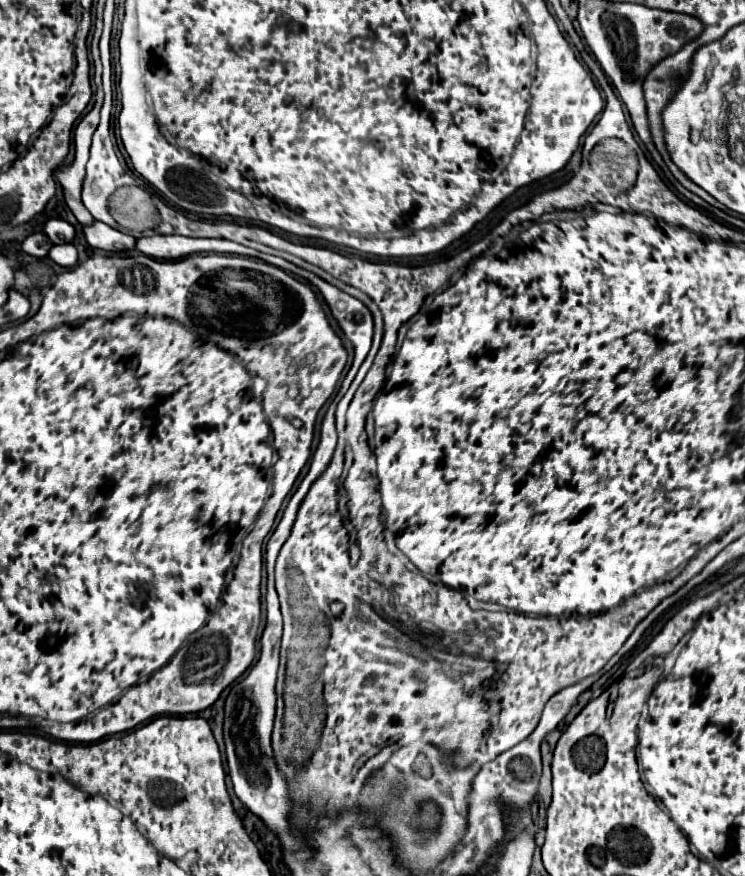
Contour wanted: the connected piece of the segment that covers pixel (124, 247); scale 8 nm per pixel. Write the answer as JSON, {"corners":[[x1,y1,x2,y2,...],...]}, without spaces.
{"corners":[[94,222,92,226,84,226,84,236,92,248,100,248,106,252,130,252,134,250,136,242,134,236,114,230,104,222]]}

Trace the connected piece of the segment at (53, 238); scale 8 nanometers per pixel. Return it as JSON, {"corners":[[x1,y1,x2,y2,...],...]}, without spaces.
{"corners":[[48,220,44,224,44,234,50,238,50,242,54,244,68,244,74,240,76,230,72,224,64,222,64,220]]}

